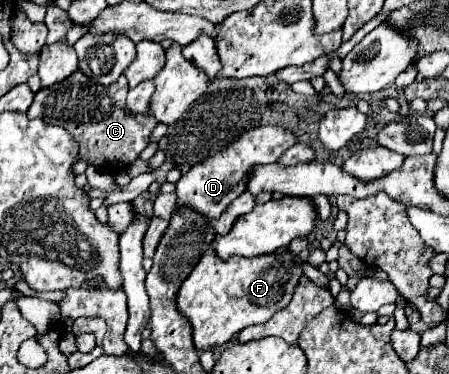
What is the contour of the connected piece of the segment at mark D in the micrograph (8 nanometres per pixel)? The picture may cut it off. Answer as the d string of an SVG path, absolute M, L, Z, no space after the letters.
M265 125L265 127L255 127L251 131L245 131L235 143L203 159L201 163L193 165L191 171L177 181L177 205L193 207L205 217L217 219L235 197L247 191L249 173L253 171L253 167L277 163L281 155L295 143L297 137L289 129L283 129L279 125Z

